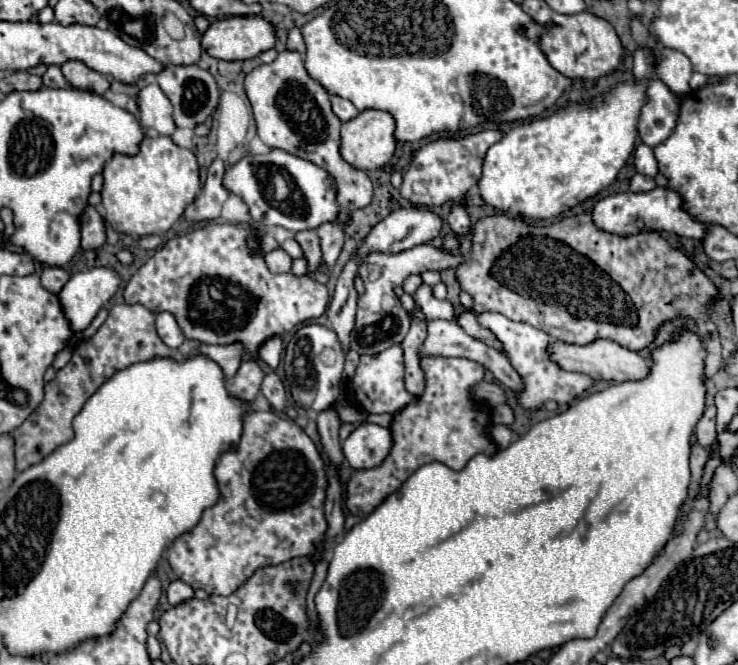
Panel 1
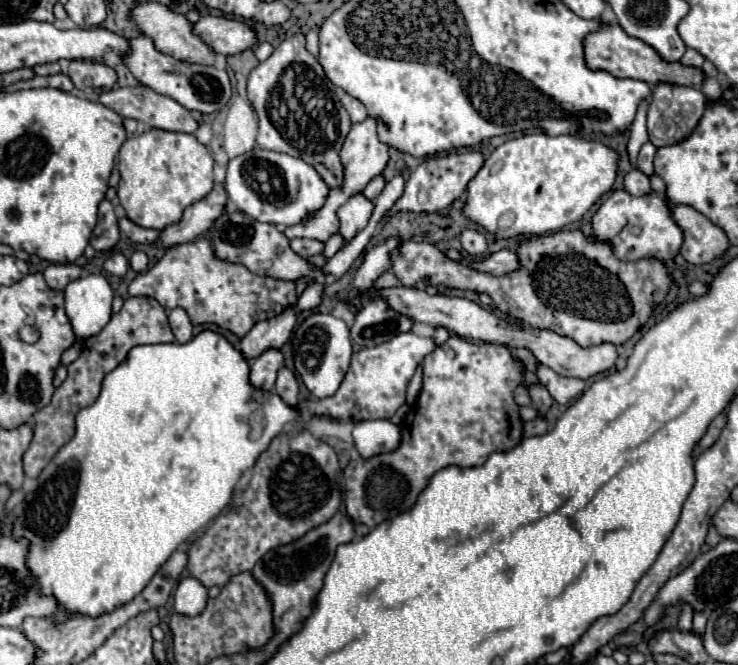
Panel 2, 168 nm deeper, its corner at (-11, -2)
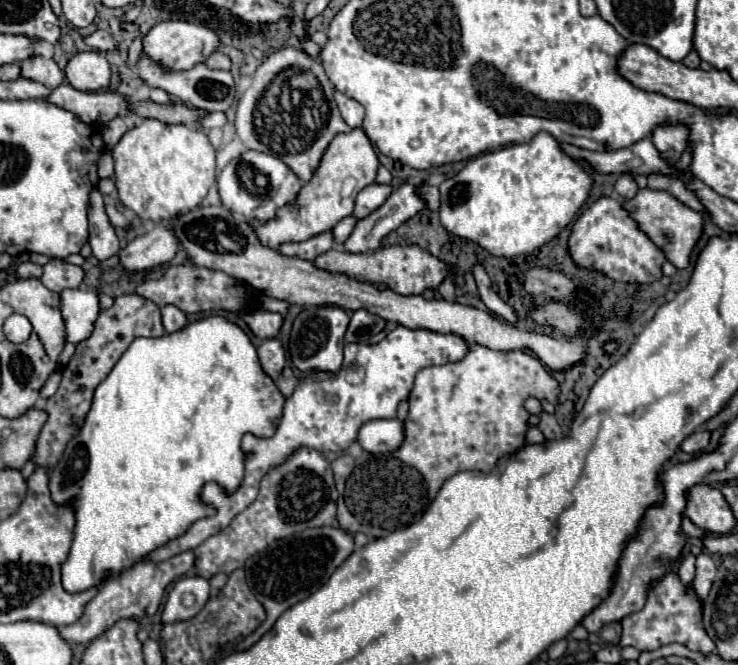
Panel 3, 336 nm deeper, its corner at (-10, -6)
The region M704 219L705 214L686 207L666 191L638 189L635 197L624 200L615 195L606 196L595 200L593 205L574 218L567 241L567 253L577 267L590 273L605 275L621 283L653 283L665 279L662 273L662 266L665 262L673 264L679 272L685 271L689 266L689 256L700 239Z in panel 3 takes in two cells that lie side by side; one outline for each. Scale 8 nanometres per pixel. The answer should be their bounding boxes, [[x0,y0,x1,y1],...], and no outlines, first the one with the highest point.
[[622,188,705,272],[567,195,665,284]]

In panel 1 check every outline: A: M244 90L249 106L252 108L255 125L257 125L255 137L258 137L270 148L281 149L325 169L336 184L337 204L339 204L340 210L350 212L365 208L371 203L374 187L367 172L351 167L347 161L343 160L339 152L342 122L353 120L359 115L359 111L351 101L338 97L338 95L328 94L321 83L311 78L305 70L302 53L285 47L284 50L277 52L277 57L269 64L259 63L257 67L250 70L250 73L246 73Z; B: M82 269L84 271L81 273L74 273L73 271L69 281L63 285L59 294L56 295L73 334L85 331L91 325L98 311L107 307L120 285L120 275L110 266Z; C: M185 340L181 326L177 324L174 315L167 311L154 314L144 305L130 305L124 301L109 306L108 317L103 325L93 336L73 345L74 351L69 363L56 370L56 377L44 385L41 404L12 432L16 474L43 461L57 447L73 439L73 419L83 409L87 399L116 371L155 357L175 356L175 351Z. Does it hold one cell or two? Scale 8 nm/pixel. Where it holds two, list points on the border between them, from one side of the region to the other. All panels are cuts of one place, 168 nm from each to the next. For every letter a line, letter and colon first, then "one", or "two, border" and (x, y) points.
A: two, border (331, 95), (329, 97), (331, 110), (341, 122)
B: one
C: two, border (156, 314), (156, 333), (174, 351)

